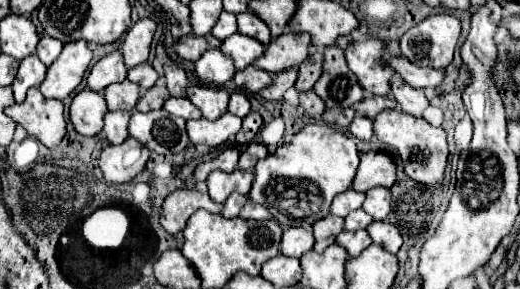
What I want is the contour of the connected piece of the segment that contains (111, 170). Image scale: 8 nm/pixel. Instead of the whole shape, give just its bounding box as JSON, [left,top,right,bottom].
[99,137,149,183]

